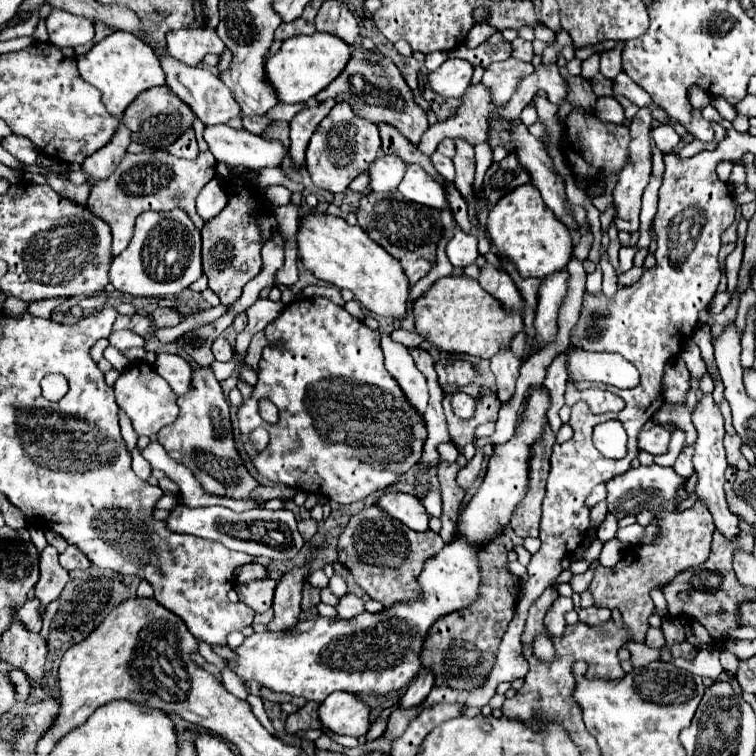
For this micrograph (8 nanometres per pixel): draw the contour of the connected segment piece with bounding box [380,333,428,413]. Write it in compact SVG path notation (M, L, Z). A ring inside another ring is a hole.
M388 333L382 335L382 351L384 351L384 359L386 359L386 369L390 371L390 375L398 381L398 385L402 387L402 391L406 393L408 401L420 411L426 411L428 405L428 387L426 387L426 377L418 371L418 367L414 365L414 359L410 357L408 347L396 343L390 339Z

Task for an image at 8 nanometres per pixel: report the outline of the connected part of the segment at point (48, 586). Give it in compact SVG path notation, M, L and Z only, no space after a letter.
M46 545L40 555L40 579L34 585L34 595L40 601L42 611L48 603L58 599L68 579L68 571L58 563L58 551L52 545Z

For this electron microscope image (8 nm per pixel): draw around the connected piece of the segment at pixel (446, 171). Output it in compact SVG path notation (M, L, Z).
M434 151L434 155L430 155L430 161L432 161L434 169L436 169L448 183L454 181L454 165L452 165L452 161L450 161L448 157L444 157L442 153Z

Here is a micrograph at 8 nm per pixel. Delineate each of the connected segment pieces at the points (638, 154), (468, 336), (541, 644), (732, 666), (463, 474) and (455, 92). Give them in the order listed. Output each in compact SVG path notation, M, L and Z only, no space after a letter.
M642 107L630 121L630 165L626 165L626 169L622 169L622 173L618 173L618 183L612 191L614 197L614 207L616 207L616 217L614 223L618 227L618 231L638 231L640 229L640 199L642 199L642 191L648 185L650 179L650 171L652 171L652 149L650 149L650 109Z
M448 275L438 279L414 303L416 331L430 343L450 351L468 353L480 359L492 359L498 351L510 349L510 341L524 329L522 315L508 311L504 305L486 293L476 279L466 275Z
M540 635L536 637L534 641L534 655L542 661L550 661L554 657L554 647L552 647L552 641L548 635Z
M728 651L720 652L720 663L730 673L736 673L738 671L738 657L732 655L732 653L728 653Z
M478 449L478 451L476 451L476 457L474 457L466 467L462 467L460 473L458 473L458 477L456 477L456 481L458 481L460 487L464 487L464 489L472 487L474 479L476 479L478 473L480 473L480 463L482 463L482 451Z
M446 59L436 71L428 75L434 93L444 99L458 99L464 95L472 79L472 65L464 59Z

